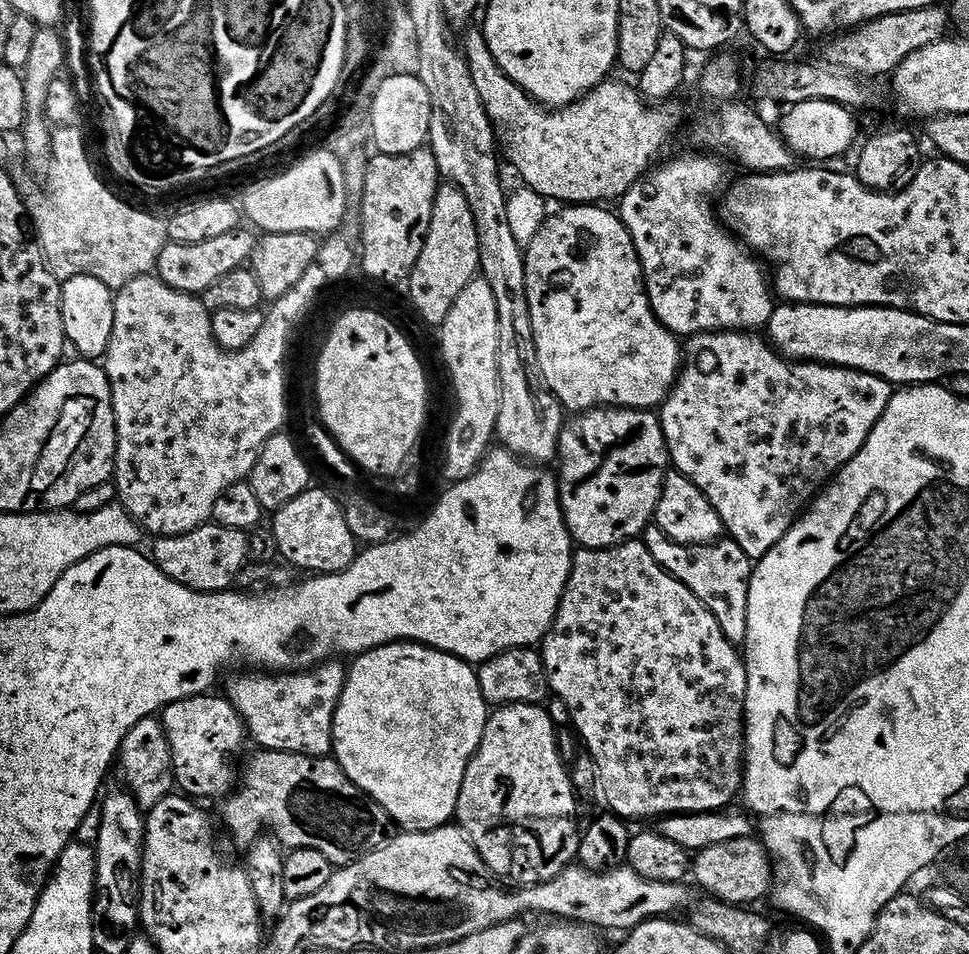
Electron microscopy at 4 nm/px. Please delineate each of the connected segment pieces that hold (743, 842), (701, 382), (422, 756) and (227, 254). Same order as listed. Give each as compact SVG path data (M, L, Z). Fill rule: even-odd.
M741 838L733 842L716 844L713 848L695 853L695 883L709 897L719 900L721 904L752 906L755 900L762 899L771 888L772 891L774 888L774 868L770 863L769 853L761 845L760 848L752 838Z
M720 330L715 334L704 334L700 340L702 351L699 352L697 360L689 368L687 365L681 371L676 387L672 389L668 400L662 406L662 413L664 412L662 431L673 469L683 477L690 479L697 489L703 490L704 487L711 506L720 512L718 518L725 528L727 537L733 540L742 550L743 555L752 562L762 559L780 542L782 544L787 539L790 519L788 520L783 508L778 506L778 499L782 503L788 504L790 511L803 513L805 511L805 509L803 510L804 503L812 497L815 499L821 489L866 447L868 439L881 427L886 413L894 404L893 385L880 376L869 372L855 372L852 368L834 368L811 362L791 364L783 359L774 348L773 351L756 336L759 335L749 334L744 330ZM736 532L744 532L744 540L740 540L740 536L736 536Z
M401 642L387 644L375 648L372 652L363 652L361 656L351 661L346 672L344 689L340 700L336 703L336 713L332 719L332 742L334 745L334 758L340 764L340 769L352 779L352 783L365 797L377 800L383 806L385 813L392 816L404 830L414 832L429 832L441 828L443 824L453 823L452 815L460 804L460 791L464 788L464 775L469 775L470 765L479 749L480 741L484 739L484 732L488 728L490 719L490 704L485 700L484 692L480 689L480 678L477 669L466 660L460 660L449 652L440 652L437 648L428 648L425 644Z
M237 230L219 236L213 240L201 239L200 244L176 244L170 242L162 250L155 271L160 279L165 280L172 288L180 292L204 294L215 288L236 269L243 269L251 261L252 252L258 243L257 237L252 237L245 230Z

